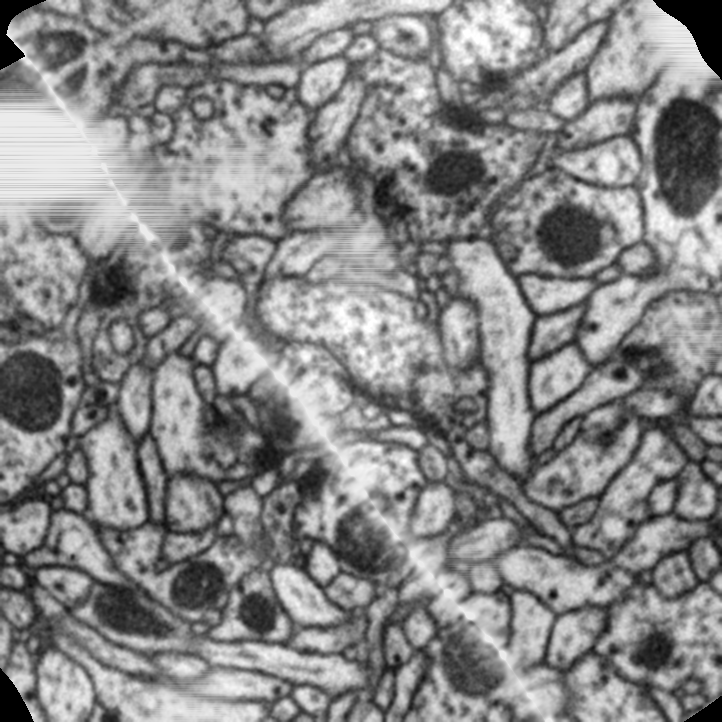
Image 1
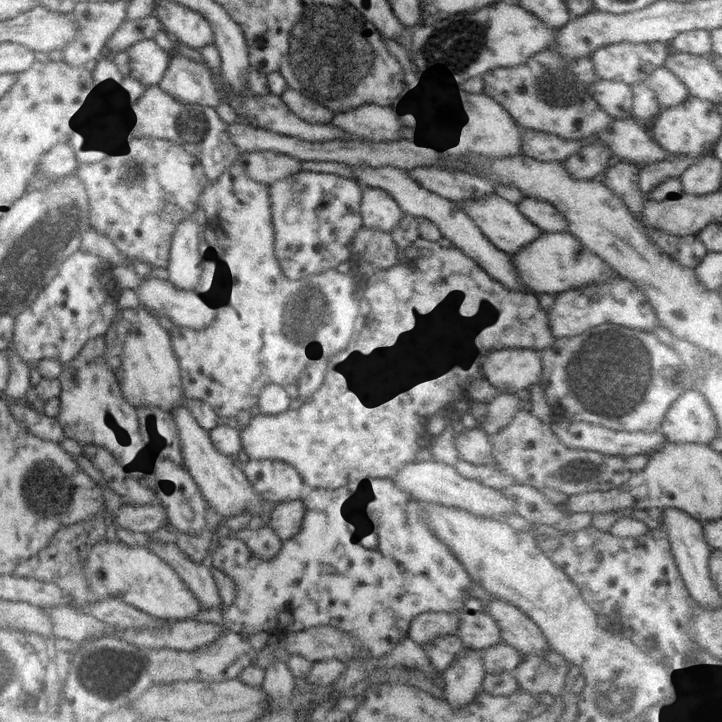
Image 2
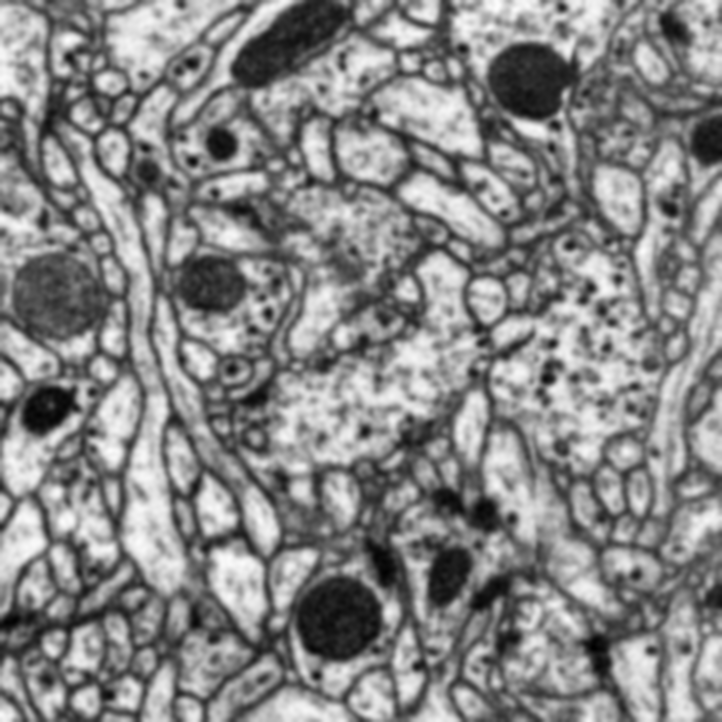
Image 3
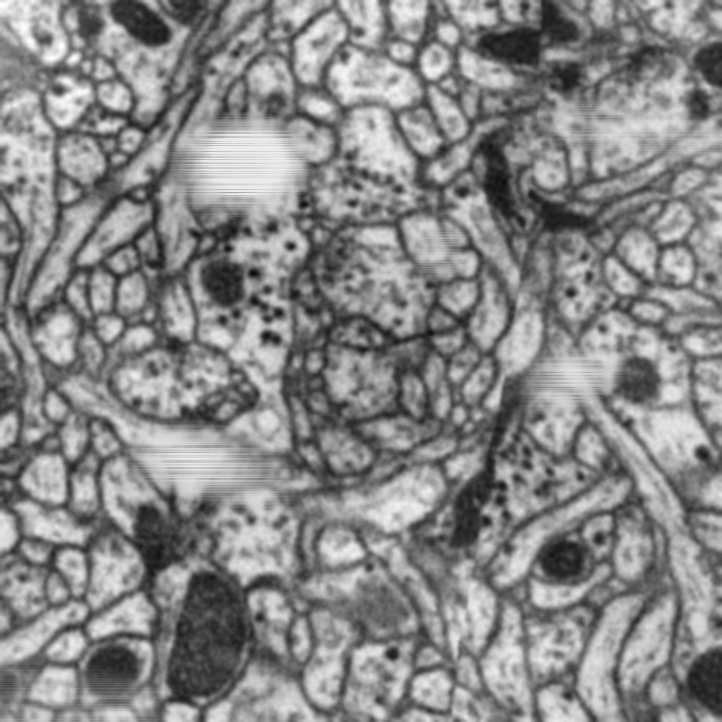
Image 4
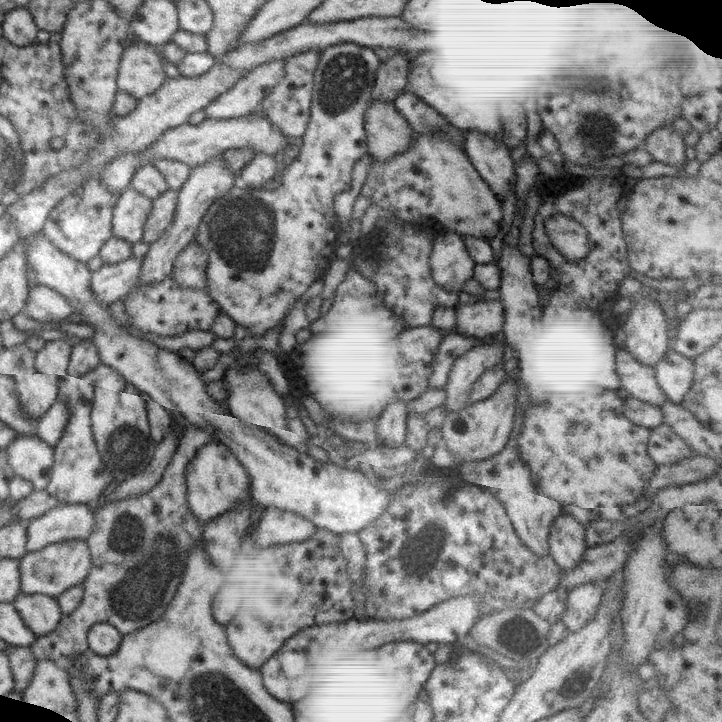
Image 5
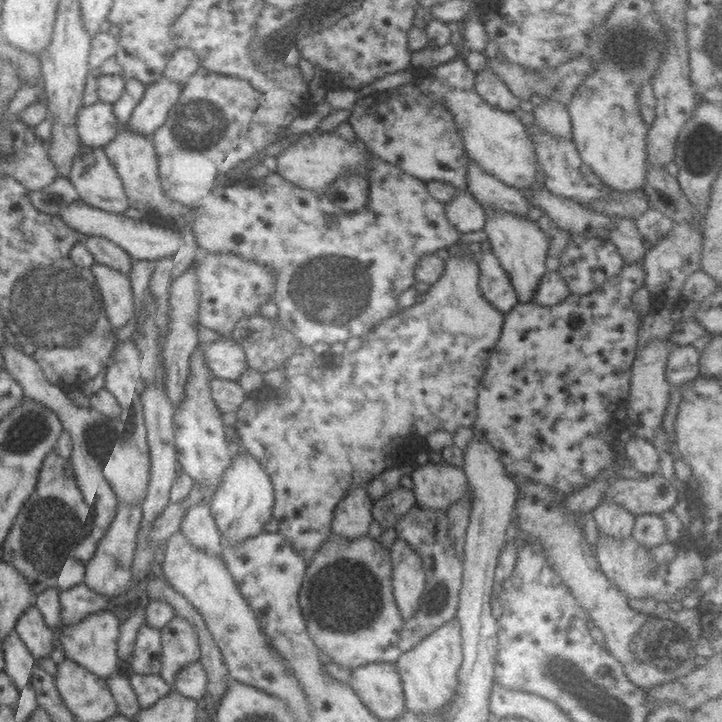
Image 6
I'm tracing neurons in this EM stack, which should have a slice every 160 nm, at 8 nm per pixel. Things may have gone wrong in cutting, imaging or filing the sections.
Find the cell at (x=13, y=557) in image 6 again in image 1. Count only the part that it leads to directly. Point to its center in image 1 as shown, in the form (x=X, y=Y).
(x=624, y=506)

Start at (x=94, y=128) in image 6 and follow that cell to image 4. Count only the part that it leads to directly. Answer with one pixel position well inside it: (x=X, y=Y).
(x=70, y=97)

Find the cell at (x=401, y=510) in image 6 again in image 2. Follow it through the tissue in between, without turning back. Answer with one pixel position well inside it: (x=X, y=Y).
(x=500, y=412)

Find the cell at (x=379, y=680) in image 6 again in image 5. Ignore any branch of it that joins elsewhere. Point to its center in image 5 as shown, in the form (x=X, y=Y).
(x=304, y=662)

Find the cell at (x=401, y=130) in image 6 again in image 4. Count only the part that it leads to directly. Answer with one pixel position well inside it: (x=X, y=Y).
(x=314, y=143)

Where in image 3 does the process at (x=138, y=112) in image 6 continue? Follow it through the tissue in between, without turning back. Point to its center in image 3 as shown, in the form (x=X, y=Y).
(x=187, y=69)

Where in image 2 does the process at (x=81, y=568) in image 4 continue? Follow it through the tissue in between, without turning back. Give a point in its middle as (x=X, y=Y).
(x=629, y=62)

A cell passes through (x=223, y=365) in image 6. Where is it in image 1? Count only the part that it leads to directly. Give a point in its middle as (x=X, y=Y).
(x=436, y=509)

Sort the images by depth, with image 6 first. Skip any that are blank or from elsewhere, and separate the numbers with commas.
6, 2, 3, 1, 5, 4

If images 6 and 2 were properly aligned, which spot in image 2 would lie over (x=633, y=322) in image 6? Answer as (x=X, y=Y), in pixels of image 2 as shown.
(x=301, y=620)

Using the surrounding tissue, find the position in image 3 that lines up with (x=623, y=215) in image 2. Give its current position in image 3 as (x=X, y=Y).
(x=178, y=612)

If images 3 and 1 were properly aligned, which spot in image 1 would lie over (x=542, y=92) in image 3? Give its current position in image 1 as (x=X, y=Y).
(x=31, y=375)

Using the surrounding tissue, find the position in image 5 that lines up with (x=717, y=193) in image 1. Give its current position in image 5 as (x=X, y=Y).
(x=192, y=715)

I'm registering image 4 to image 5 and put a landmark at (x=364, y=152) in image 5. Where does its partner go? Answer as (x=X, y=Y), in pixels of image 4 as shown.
(x=312, y=174)

